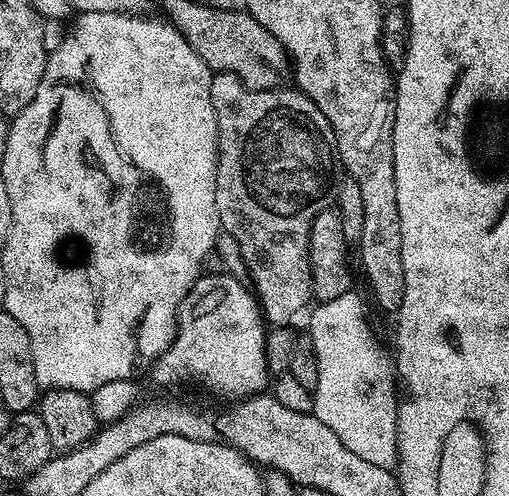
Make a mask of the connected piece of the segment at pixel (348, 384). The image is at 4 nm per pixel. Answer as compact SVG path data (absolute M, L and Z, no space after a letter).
M351 290L340 294L340 298L323 300L318 309L310 316L308 335L316 354L316 370L318 377L312 389L314 394L314 411L312 413L352 454L364 458L364 462L372 462L372 466L393 469L398 462L398 402L396 391L396 368L386 357L384 349L378 345L370 324L366 321L366 304Z

